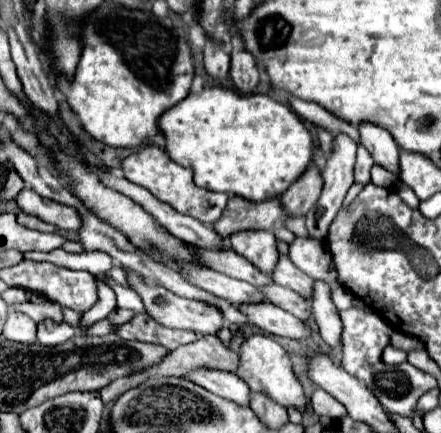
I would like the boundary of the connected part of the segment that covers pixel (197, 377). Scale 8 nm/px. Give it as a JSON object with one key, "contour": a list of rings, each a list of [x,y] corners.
{"contour":[[[195,368],[185,378],[199,384],[199,386],[203,386],[205,390],[225,398],[225,400],[237,402],[239,406],[249,406],[249,392],[251,390],[233,372],[213,370],[213,368]]]}

